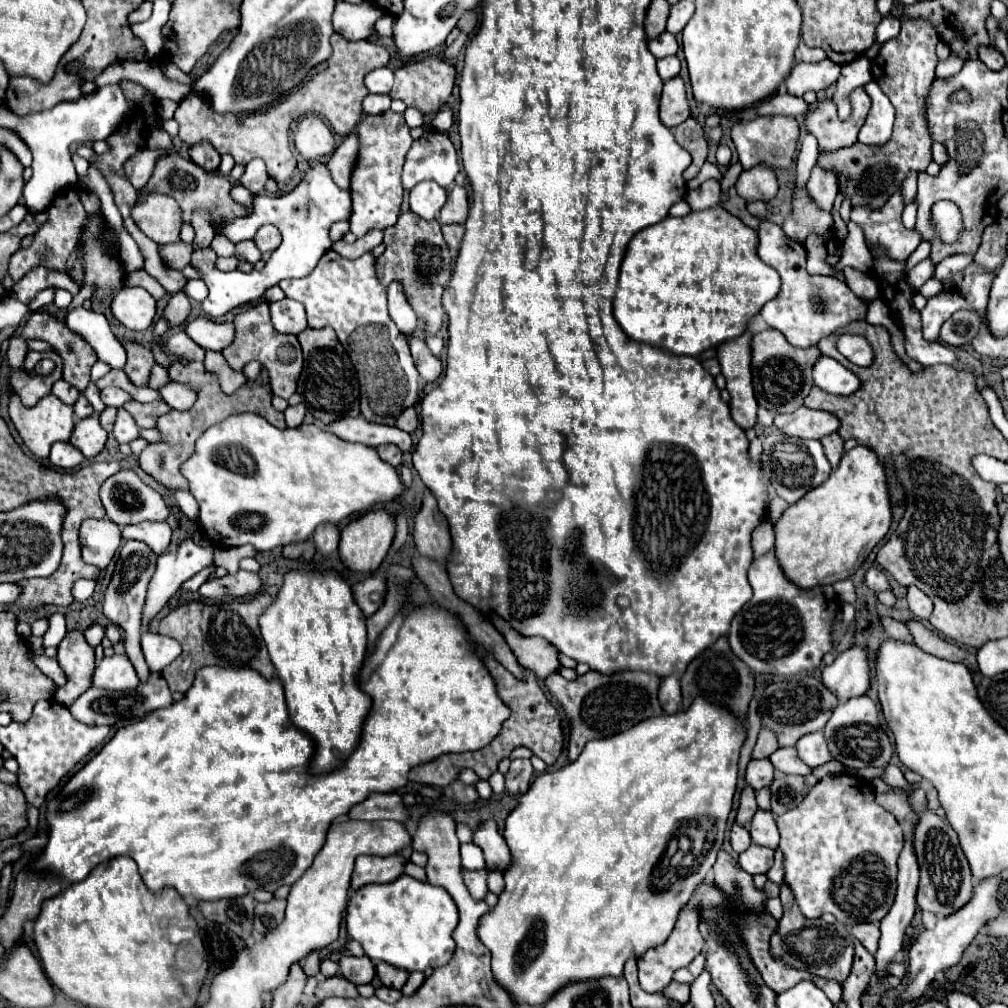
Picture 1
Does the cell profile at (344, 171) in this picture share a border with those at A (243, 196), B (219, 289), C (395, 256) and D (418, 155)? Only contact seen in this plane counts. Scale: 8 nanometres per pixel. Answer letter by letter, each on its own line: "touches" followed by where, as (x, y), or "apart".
A: apart
B: touches (332, 177)
C: apart
D: apart

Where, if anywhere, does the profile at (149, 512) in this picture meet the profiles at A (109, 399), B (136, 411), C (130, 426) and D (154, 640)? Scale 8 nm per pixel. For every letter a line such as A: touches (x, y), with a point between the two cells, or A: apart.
A: apart
B: apart
C: apart
D: apart

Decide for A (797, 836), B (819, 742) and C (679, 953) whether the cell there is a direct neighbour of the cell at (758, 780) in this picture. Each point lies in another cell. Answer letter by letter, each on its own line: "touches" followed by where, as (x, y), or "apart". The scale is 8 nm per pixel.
A: apart
B: apart
C: apart

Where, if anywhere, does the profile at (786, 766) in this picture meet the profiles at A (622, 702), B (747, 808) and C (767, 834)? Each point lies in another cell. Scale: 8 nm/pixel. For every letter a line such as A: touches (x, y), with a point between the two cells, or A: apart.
A: apart
B: apart
C: apart

